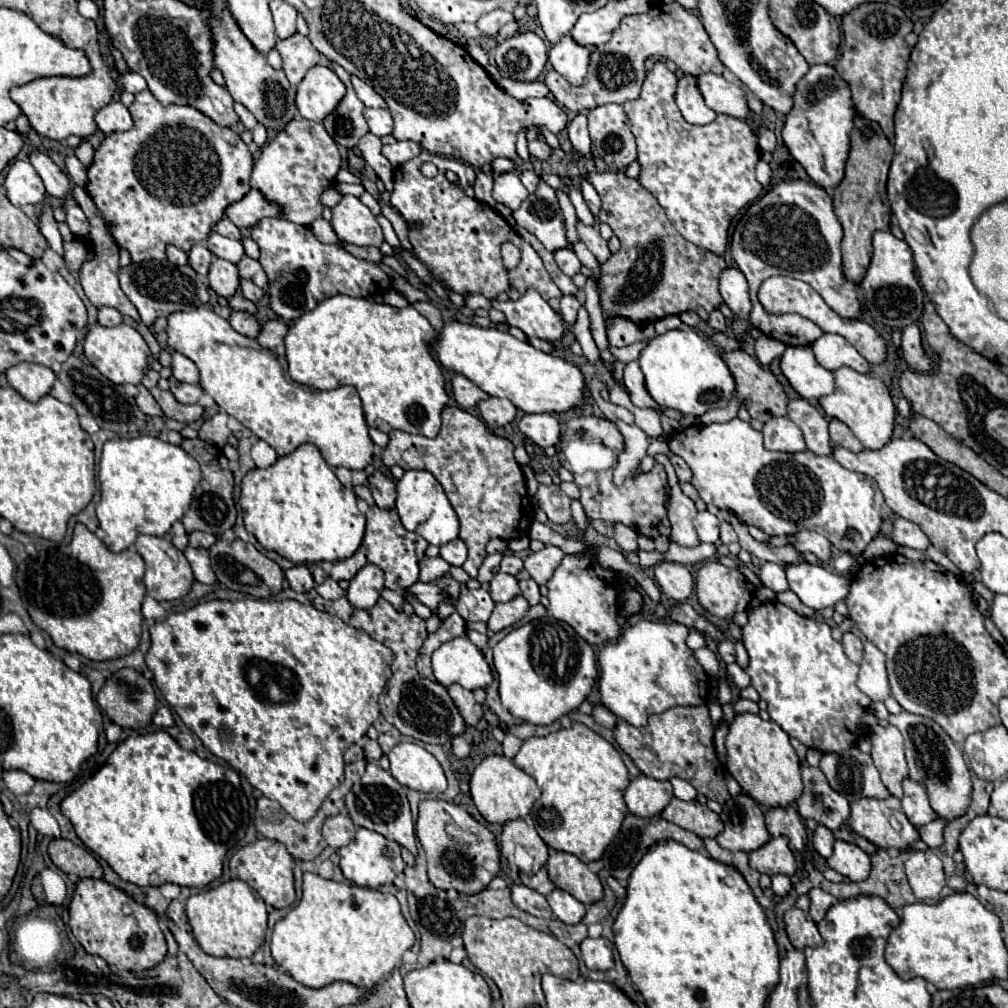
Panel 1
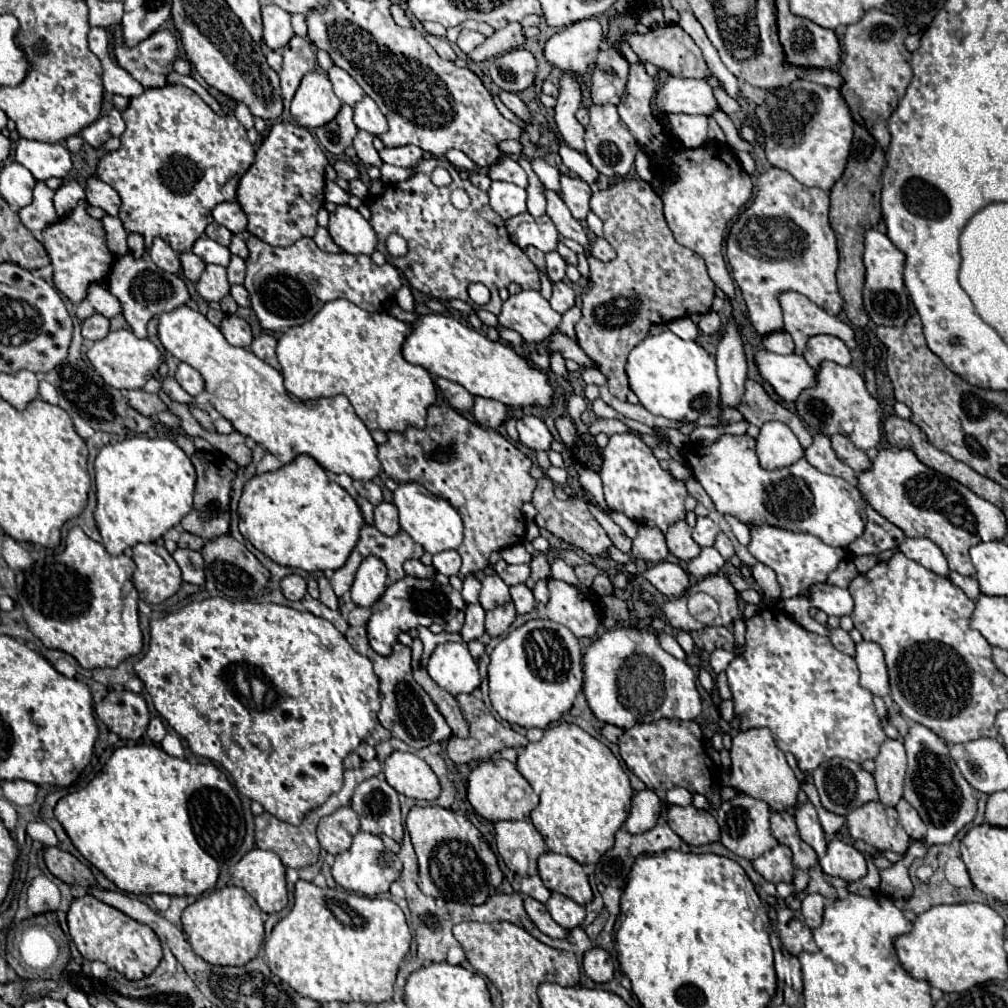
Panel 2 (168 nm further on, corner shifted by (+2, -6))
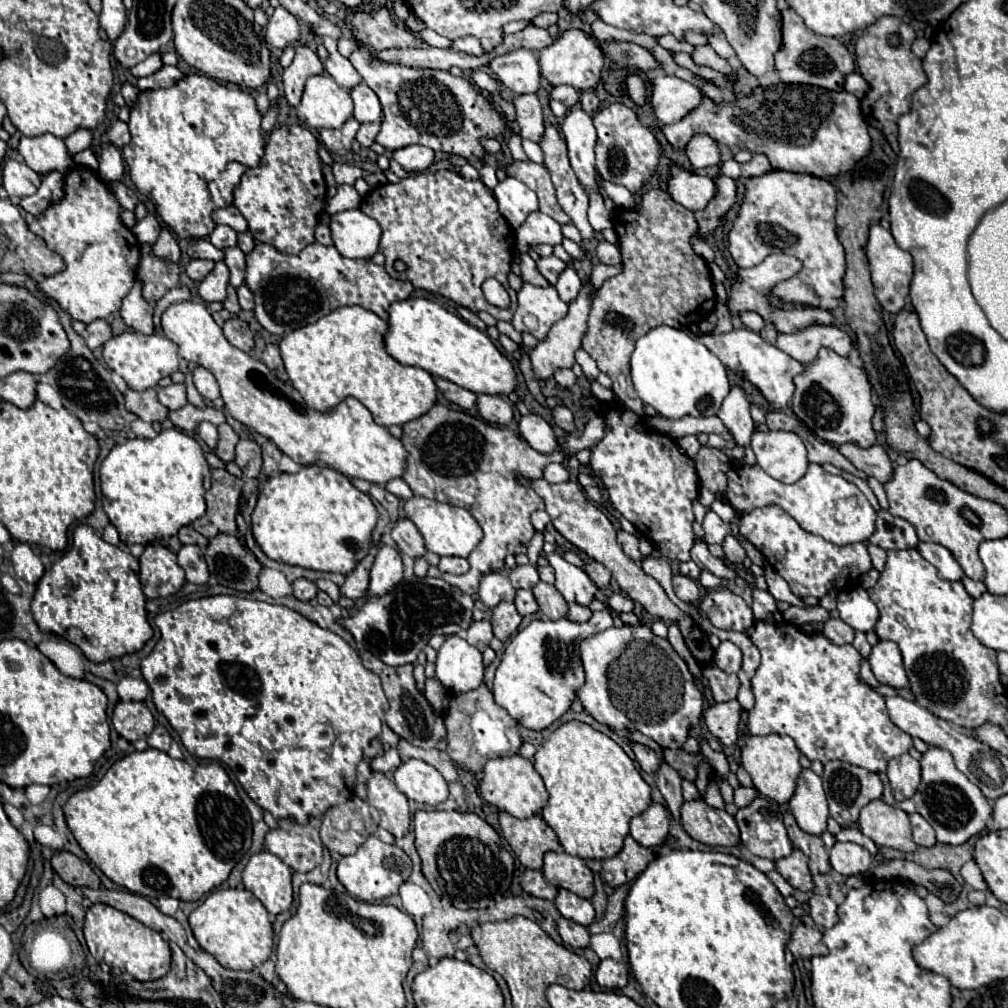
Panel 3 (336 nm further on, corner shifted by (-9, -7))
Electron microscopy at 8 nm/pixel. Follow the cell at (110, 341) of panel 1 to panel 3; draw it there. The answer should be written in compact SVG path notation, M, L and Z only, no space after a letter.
M124 332L120 336L112 336L106 344L104 344L104 360L110 366L110 370L114 370L116 374L120 374L124 378L124 382L128 384L128 388L132 390L148 390L148 388L156 388L160 378L166 378L174 372L178 372L178 346L168 340L166 336L160 334L138 334L138 332Z

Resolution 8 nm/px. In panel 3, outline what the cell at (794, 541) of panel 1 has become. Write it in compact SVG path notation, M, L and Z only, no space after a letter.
M776 504L744 514L740 520L740 532L762 552L766 562L790 584L790 590L796 596L814 596L820 600L832 590L850 590L858 586L860 576L872 568L866 544L836 546L826 542L824 538L802 530L800 524Z

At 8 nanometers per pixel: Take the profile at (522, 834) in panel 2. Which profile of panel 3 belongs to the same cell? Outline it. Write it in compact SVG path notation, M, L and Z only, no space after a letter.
M500 812L498 822L500 822L502 836L508 840L510 848L514 850L514 854L526 868L540 870L542 856L548 850L554 850L554 852L562 850L558 836L542 820L542 816L532 816L532 818L520 820L506 812Z

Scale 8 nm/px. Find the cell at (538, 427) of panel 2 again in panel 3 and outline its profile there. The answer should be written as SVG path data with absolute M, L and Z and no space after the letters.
M526 414L518 422L522 438L540 454L552 454L558 446L552 426L540 414Z

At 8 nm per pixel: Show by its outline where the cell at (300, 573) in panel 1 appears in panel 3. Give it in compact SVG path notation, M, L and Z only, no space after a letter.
M298 578L298 580L294 582L294 596L296 596L298 600L302 600L302 602L312 602L312 600L316 598L316 592L318 592L318 588L316 588L314 582L310 582L310 580Z

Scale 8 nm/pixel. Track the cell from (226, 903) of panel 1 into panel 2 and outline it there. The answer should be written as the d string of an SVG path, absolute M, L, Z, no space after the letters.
M227 885L199 897L183 911L183 931L193 951L211 965L245 965L261 949L263 917L255 899L241 887Z

